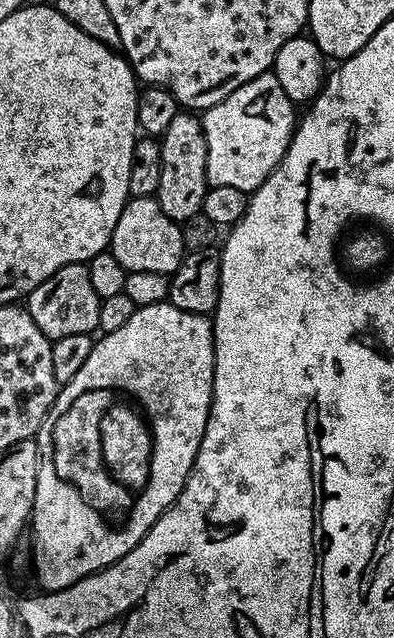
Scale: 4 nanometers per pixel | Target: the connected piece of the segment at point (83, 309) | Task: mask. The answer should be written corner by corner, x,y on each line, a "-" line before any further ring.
86,263
61,266
61,270
57,270
57,274
45,278
45,282
41,282
41,286
37,286
25,297
25,307
33,318
33,322
37,322
41,334
45,334
47,339
52,342
66,338
69,334
94,333
99,327
99,302
97,290
93,290
93,282
89,282
89,270

